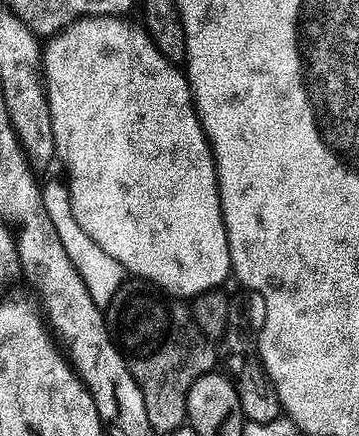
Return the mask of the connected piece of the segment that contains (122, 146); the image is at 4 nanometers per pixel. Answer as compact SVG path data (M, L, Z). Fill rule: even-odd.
M86 17L59 35L52 36L43 47L44 85L48 92L51 122L54 129L56 158L65 162L69 170L67 186L75 221L83 225L87 237L95 241L100 249L111 253L115 261L125 268L130 276L138 275L138 280L148 281L154 288L173 297L194 297L205 291L220 288L225 278L231 275L231 253L227 241L227 229L221 212L221 193L217 187L217 163L213 160L213 149L197 117L197 107L193 104L193 91L189 87L186 72L172 63L149 40L148 31L133 23L125 23L121 17Z

